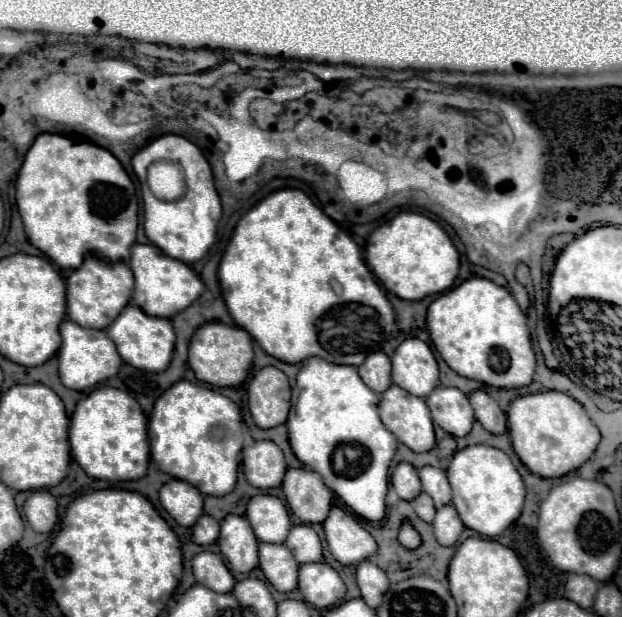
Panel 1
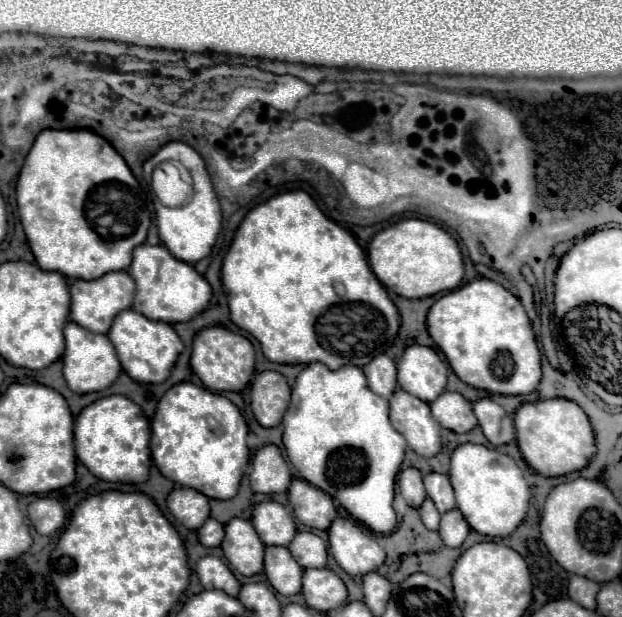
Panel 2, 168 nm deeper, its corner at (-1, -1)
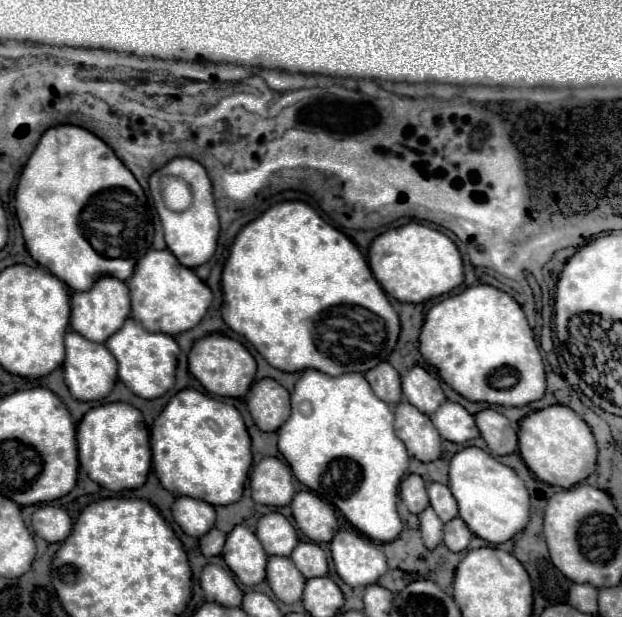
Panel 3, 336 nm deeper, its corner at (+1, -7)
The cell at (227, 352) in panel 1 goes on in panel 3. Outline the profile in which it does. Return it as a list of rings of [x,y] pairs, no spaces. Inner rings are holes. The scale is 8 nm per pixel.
[[[207,334],[199,338],[189,352],[189,372],[201,382],[201,386],[215,396],[231,396],[241,398],[249,390],[255,378],[255,358],[249,350],[239,342],[223,334]]]

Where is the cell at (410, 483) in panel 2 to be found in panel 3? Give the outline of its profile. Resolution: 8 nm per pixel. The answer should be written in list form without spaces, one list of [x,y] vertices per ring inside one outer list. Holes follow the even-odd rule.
[[[409,474],[401,486],[399,486],[399,496],[403,500],[403,504],[409,508],[409,512],[419,514],[421,510],[425,510],[429,506],[429,498],[427,498],[427,490],[425,490],[425,482],[421,476],[417,474]]]

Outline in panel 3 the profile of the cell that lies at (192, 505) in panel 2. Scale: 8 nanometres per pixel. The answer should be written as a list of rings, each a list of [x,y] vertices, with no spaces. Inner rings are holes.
[[[179,496],[171,506],[171,514],[181,530],[193,538],[207,534],[215,522],[215,508],[189,496]]]

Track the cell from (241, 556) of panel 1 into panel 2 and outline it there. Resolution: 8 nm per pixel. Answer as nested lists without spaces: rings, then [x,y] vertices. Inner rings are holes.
[[[233,518],[225,524],[225,540],[221,544],[229,564],[243,576],[253,576],[263,570],[265,544],[259,540],[253,524],[243,518]]]

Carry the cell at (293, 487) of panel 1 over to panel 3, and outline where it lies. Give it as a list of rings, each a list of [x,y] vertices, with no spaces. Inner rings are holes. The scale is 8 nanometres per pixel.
[[[309,490],[297,492],[293,496],[291,510],[297,528],[313,542],[331,542],[339,528],[333,506]]]

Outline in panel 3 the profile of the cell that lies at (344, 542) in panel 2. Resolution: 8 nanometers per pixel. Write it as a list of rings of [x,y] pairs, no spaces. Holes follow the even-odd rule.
[[[339,530],[331,540],[337,574],[349,586],[375,584],[387,570],[387,558],[375,542],[355,530]]]

